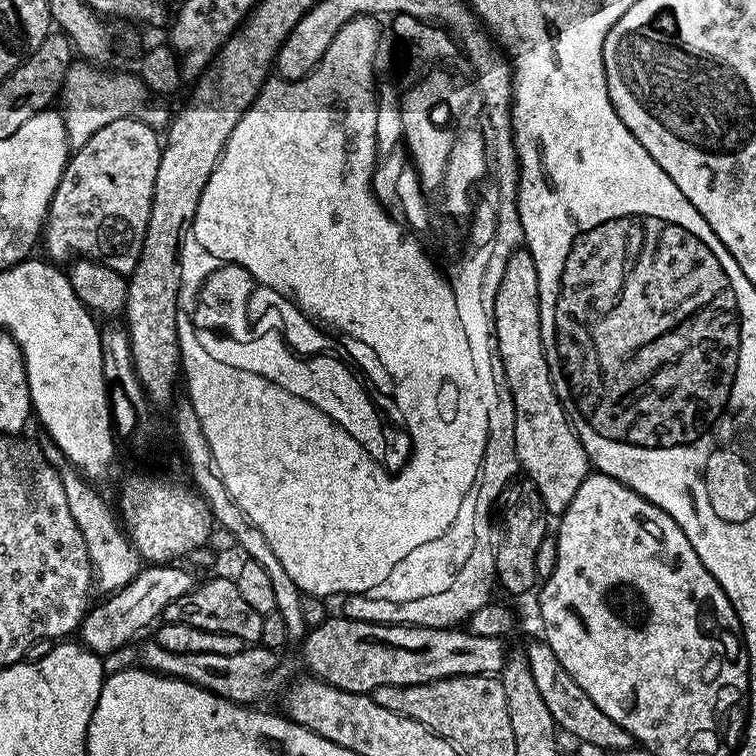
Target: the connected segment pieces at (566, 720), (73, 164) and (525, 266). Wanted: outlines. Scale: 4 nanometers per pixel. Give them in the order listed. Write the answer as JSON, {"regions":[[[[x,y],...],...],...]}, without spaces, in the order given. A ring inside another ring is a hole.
{"regions":[[[[537,642],[530,645],[526,648],[526,655],[530,674],[534,674],[534,683],[538,686],[538,691],[541,692],[542,699],[545,700],[556,727],[561,733],[569,732],[570,735],[577,736],[576,740],[579,743],[600,746],[609,754],[615,754],[615,752],[624,754],[633,747],[632,735],[622,730],[622,726],[618,726],[614,718],[606,718],[606,714],[602,714],[602,710],[594,706],[594,698],[590,698],[590,694],[586,694],[586,690],[582,690],[582,686],[578,686],[578,682],[574,682],[570,674],[566,674],[566,666],[558,662],[558,654],[554,654],[554,650],[550,650],[548,644]]],[[[127,116],[118,118],[118,122],[110,122],[110,126],[102,126],[98,134],[69,155],[58,190],[54,190],[52,204],[48,207],[48,218],[42,233],[42,248],[44,244],[49,261],[71,262],[83,258],[97,260],[115,272],[130,274],[136,269],[142,254],[142,242],[146,238],[146,226],[150,222],[154,178],[158,178],[162,140],[156,136],[159,136],[157,129],[146,121]]],[[[518,251],[508,259],[490,320],[494,325],[494,346],[501,355],[506,382],[514,398],[518,462],[525,473],[528,471],[531,487],[538,490],[549,514],[565,512],[570,502],[574,502],[578,486],[590,474],[590,461],[550,378],[540,329],[538,270],[534,270],[534,258],[528,251]]]]}

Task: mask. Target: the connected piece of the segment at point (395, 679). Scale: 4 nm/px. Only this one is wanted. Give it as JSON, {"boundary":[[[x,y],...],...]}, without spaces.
{"boundary":[[[343,614],[329,615],[324,624],[313,627],[311,631],[303,637],[304,643],[304,664],[309,668],[311,675],[317,680],[326,682],[330,686],[338,686],[338,690],[346,690],[347,692],[362,692],[371,694],[374,690],[378,690],[378,686],[418,686],[419,684],[429,684],[435,680],[445,680],[446,678],[454,678],[455,676],[496,676],[504,668],[506,659],[506,651],[504,652],[505,641],[498,637],[482,637],[472,631],[465,630],[463,627],[448,628],[426,628],[418,624],[375,624],[370,621],[352,620]]]}

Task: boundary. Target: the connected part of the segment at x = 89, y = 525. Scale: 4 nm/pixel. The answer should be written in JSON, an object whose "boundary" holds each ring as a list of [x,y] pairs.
{"boundary":[[[47,436],[41,440],[42,442],[39,441],[38,444],[40,452],[58,473],[62,488],[66,493],[66,502],[69,503],[70,514],[73,515],[78,530],[82,532],[83,541],[86,542],[87,553],[91,558],[95,587],[104,591],[104,594],[111,594],[124,588],[142,571],[142,561],[136,548],[133,547],[131,540],[118,525],[113,509],[111,512],[103,498],[94,492],[93,488],[95,487],[69,463],[65,455],[58,450],[56,443]]]}

